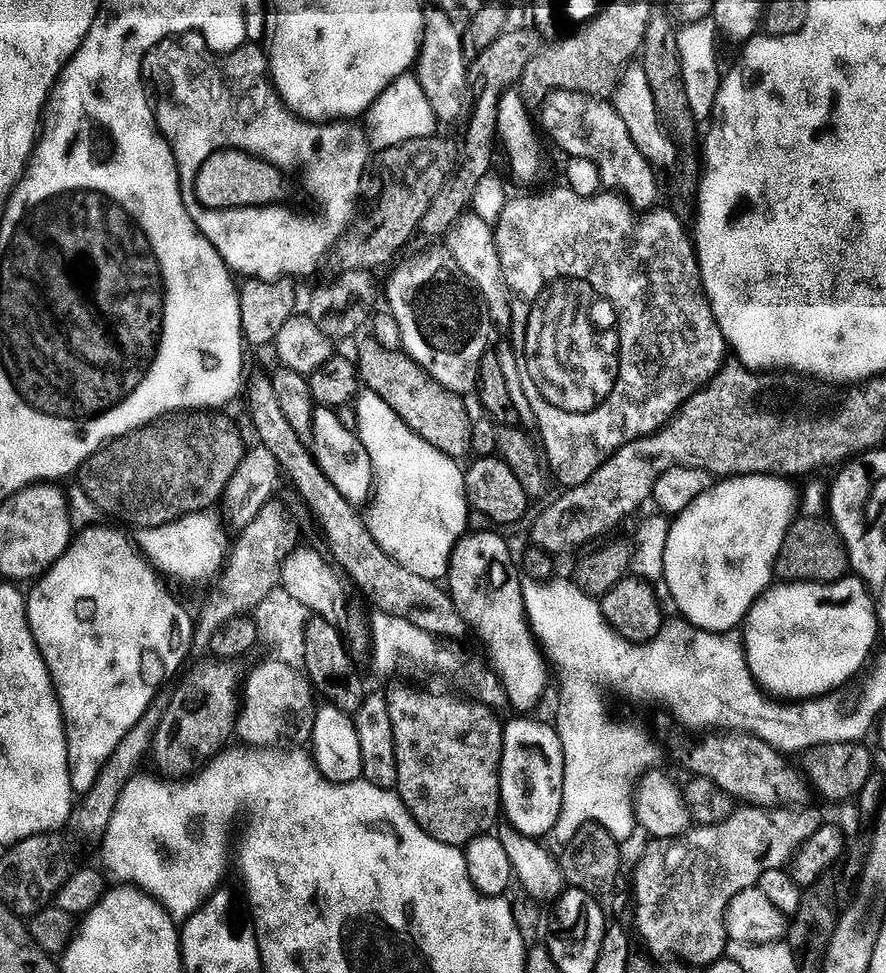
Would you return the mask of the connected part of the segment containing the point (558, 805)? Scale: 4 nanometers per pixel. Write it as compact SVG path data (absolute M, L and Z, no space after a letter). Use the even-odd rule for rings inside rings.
M516 718L504 724L504 753L500 759L500 802L507 823L512 824L522 835L535 838L551 837L562 814L564 797L564 751L562 742L551 723L543 724L536 718Z

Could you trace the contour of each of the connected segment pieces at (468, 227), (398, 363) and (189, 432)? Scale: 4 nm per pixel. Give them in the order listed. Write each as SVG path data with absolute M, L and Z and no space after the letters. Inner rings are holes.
M465 212L453 223L445 235L444 241L455 269L458 272L460 270L482 292L481 301L490 315L491 321L497 327L509 327L512 323L513 297L502 274L493 225L482 220L473 212Z
M369 338L360 344L358 371L363 387L391 406L394 414L398 414L398 418L402 418L402 422L406 422L414 434L457 462L463 461L464 455L469 455L474 420L468 417L467 406L447 404L444 401L446 391L443 386L433 380L411 357L400 350L386 349L377 339Z
M189 410L186 412L177 412L171 416L165 416L159 420L153 420L151 424L147 424L144 428L139 428L133 432L128 432L124 436L120 436L116 440L112 440L109 444L105 444L103 448L98 449L93 456L89 458L84 467L78 473L80 484L84 487L84 492L88 495L87 499L95 504L101 513L104 512L108 516L113 516L116 520L121 520L124 524L129 524L132 530L141 528L157 528L158 526L166 526L178 522L183 516L198 516L212 510L212 507L221 503L226 486L230 482L230 478L234 478L234 474L238 470L238 466L242 466L244 454L246 451L246 443L244 444L244 436L236 429L236 424L230 417L224 416L228 414L217 414L212 410Z

